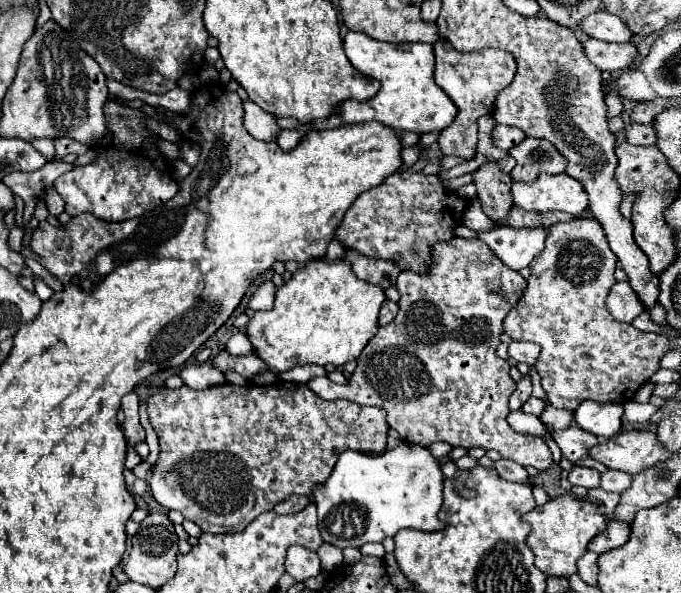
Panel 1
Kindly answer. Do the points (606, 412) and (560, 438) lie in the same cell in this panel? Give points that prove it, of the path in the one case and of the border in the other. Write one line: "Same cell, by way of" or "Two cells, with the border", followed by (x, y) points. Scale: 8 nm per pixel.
Two cells, with the border (574, 424), (577, 424), (581, 429), (584, 429), (585, 431), (588, 431), (589, 433), (596, 435), (598, 438), (600, 438), (601, 441)

